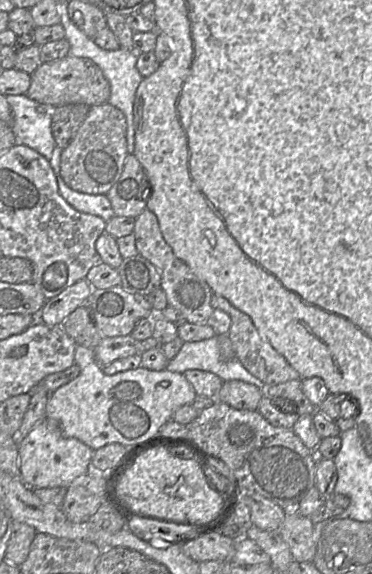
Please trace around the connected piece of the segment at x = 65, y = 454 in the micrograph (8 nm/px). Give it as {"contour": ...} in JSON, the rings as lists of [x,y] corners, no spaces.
{"contour":[[[45,418],[19,444],[19,478],[31,489],[68,487],[85,474],[94,450],[76,438],[62,435],[56,419]]]}

